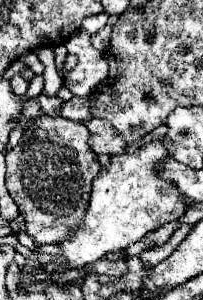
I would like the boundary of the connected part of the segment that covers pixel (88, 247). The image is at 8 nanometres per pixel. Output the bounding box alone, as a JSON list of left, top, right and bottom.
[32,140,186,282]

